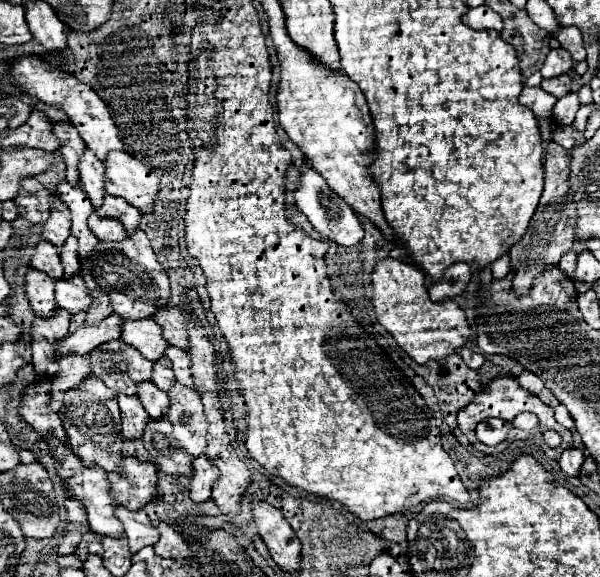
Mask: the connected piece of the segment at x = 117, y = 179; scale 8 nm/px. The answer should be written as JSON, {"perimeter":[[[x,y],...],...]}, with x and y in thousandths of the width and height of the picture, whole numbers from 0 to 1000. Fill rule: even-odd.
{"perimeter":[[[183,263],[177,277],[177,333],[200,340],[237,371],[253,367],[263,347],[267,308],[210,263]]]}

